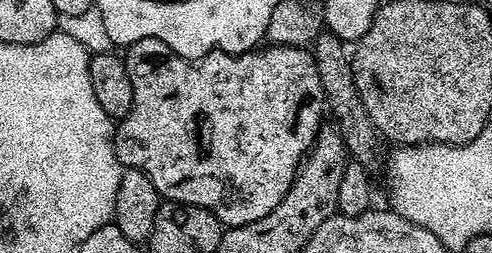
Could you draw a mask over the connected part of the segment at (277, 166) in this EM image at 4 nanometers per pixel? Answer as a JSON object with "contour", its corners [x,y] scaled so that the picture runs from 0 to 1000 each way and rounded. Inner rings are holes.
{"contour":[[[283,150],[283,166],[260,178],[250,233],[258,261],[258,292],[266,308],[270,344],[270,415],[266,435],[236,494],[234,565],[238,617],[254,664],[272,664],[307,704],[319,763],[337,794],[356,806],[394,806],[439,846],[451,889],[484,901],[510,877],[526,877],[526,862],[543,862],[567,798],[587,763],[596,715],[620,628],[628,613],[636,565],[644,557],[644,518],[654,506],[652,439],[665,427],[661,360],[648,324],[644,241],[636,233],[634,202],[620,190],[585,190],[583,182],[530,182],[502,206],[423,206],[407,237],[382,237],[378,221],[364,221],[346,206],[323,150]]]}

